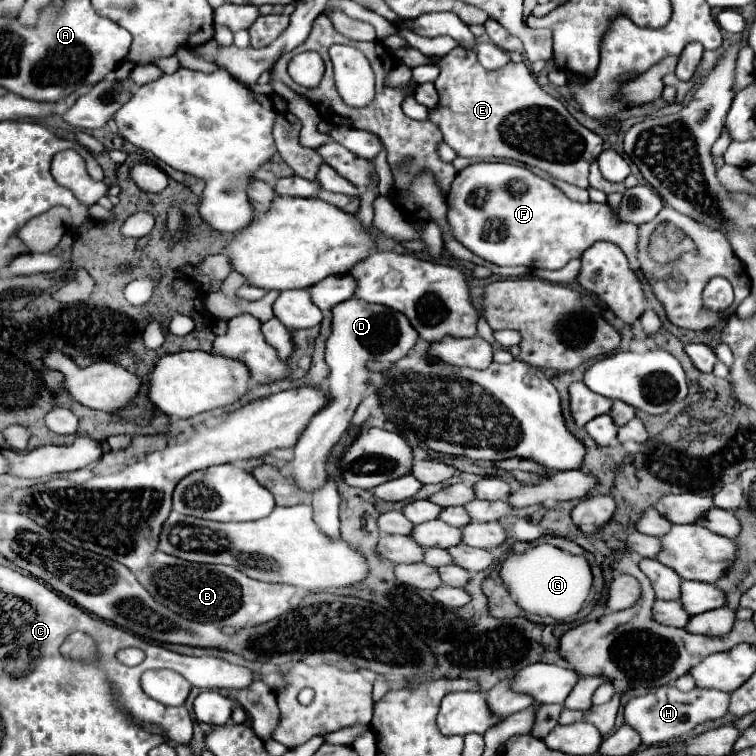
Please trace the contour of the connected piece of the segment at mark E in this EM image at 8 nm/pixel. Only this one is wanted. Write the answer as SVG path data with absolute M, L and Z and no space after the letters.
M408 46L394 54L398 60L402 58L406 66L410 66L410 60L416 60L414 66L436 64L440 68L440 76L436 78L440 104L430 110L430 120L440 128L444 142L454 148L458 156L512 158L574 186L590 186L588 168L602 152L602 138L584 128L558 98L538 86L524 62L510 62L496 72L488 72L480 66L474 52L460 46L436 62Z

